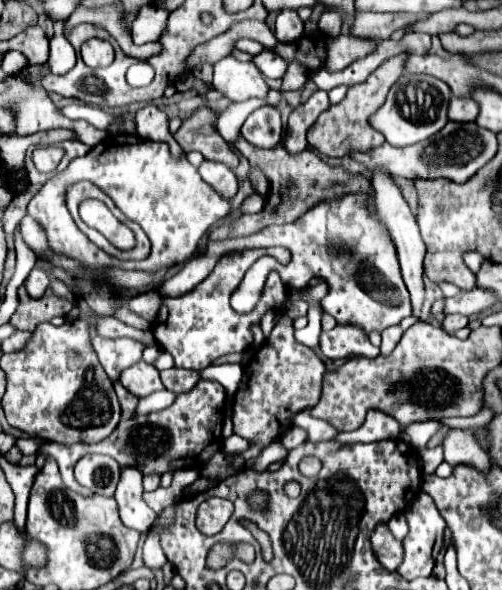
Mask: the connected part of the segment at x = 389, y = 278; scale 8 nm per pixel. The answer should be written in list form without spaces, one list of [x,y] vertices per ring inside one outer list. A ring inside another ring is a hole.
[[[353,192],[341,198],[323,200],[291,224],[263,228],[263,232],[251,236],[209,240],[207,256],[195,256],[195,260],[185,262],[185,266],[169,278],[159,292],[163,298],[183,296],[211,274],[223,252],[267,246],[285,246],[291,252],[291,262],[285,266],[285,274],[281,274],[283,284],[297,284],[297,278],[313,276],[325,280],[327,296],[321,300],[321,306],[339,324],[359,324],[359,328],[365,328],[365,332],[371,334],[373,330],[383,332],[385,328],[399,324],[405,316],[411,316],[409,292],[399,272],[395,244],[391,244],[387,228],[383,228],[375,216],[373,192]]]

